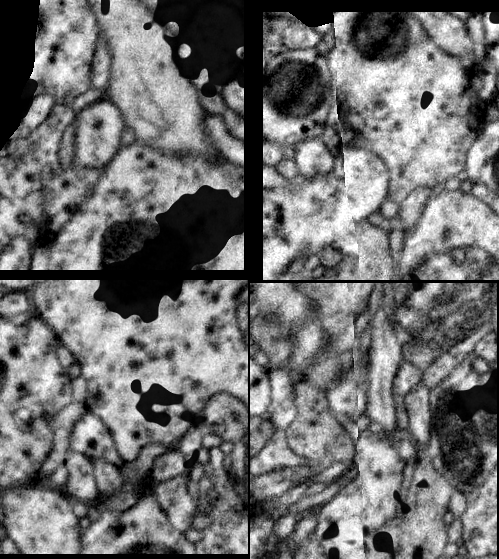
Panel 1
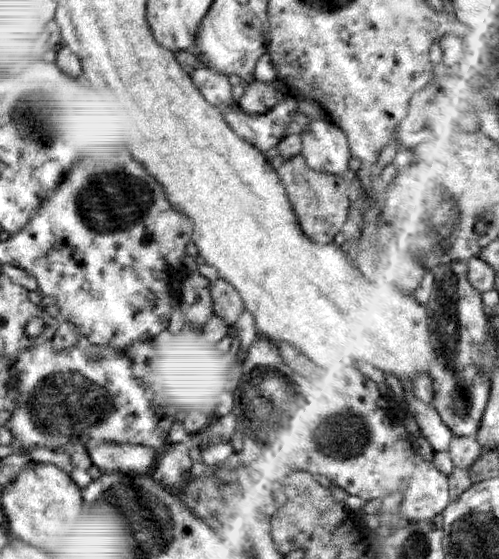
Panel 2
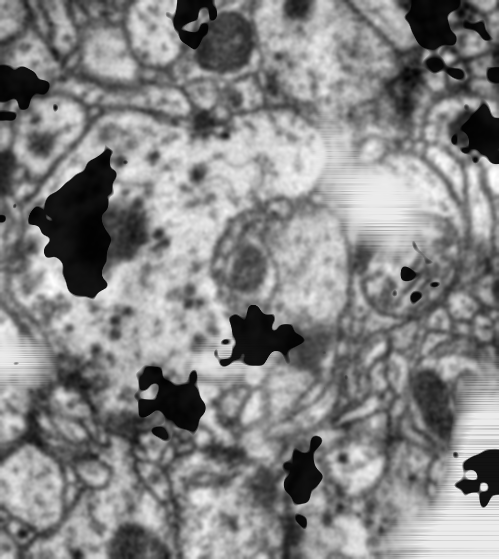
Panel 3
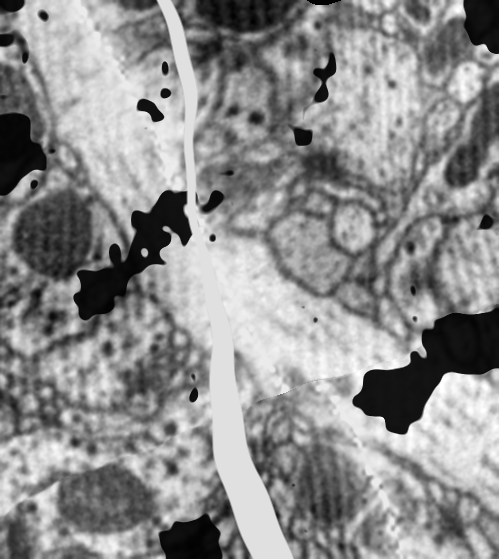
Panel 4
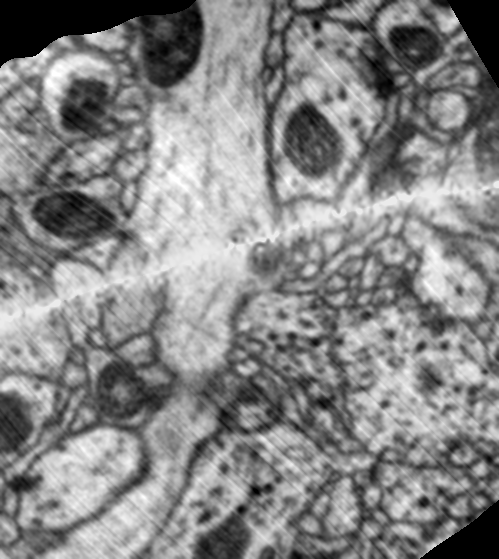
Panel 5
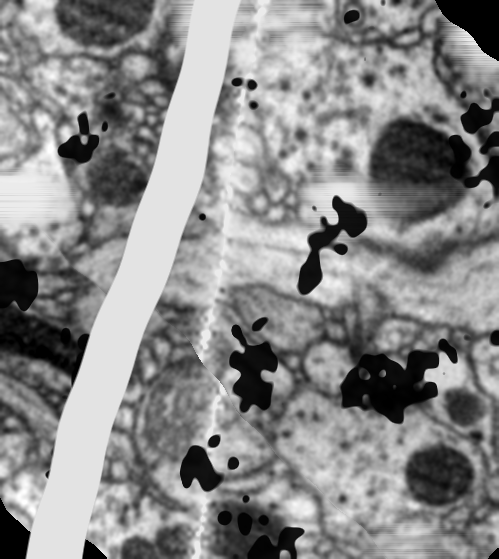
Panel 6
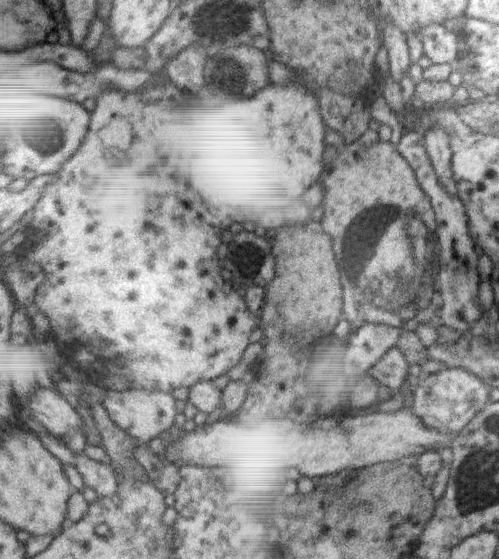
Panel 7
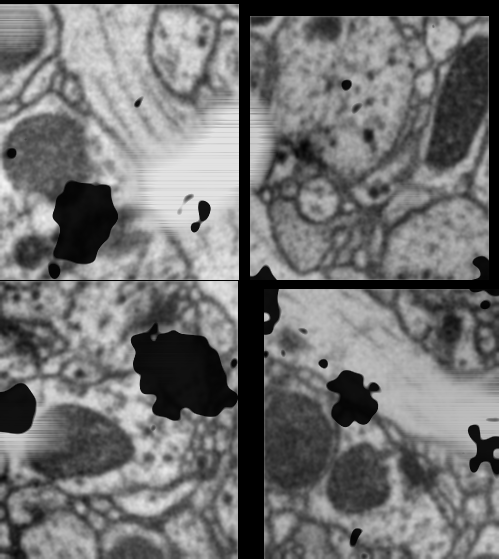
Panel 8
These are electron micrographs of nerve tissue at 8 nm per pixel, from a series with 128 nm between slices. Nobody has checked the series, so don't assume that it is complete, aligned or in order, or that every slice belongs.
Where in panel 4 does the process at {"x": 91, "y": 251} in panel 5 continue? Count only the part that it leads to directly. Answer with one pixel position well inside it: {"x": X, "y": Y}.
{"x": 459, "y": 183}

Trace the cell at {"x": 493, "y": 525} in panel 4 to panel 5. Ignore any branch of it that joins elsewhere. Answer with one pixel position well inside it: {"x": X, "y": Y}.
{"x": 282, "y": 11}

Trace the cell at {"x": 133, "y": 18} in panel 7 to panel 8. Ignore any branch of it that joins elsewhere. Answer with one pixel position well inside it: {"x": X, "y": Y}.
{"x": 182, "y": 41}

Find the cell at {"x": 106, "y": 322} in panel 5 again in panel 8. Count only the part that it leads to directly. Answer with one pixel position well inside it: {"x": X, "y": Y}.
{"x": 303, "y": 244}

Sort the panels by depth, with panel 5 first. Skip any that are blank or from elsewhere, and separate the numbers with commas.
5, 4, 8, 2, 6, 1, 3, 7

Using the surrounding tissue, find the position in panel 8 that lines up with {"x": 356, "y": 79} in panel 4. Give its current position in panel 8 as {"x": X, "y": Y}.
{"x": 335, "y": 61}

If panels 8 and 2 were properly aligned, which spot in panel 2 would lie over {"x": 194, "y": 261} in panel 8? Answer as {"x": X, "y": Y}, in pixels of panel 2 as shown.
{"x": 189, "y": 226}

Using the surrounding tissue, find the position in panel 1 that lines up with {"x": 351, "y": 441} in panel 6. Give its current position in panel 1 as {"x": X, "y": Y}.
{"x": 407, "y": 129}

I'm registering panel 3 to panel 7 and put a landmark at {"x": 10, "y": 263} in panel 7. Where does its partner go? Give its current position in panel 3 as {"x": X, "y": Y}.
{"x": 7, "y": 288}

